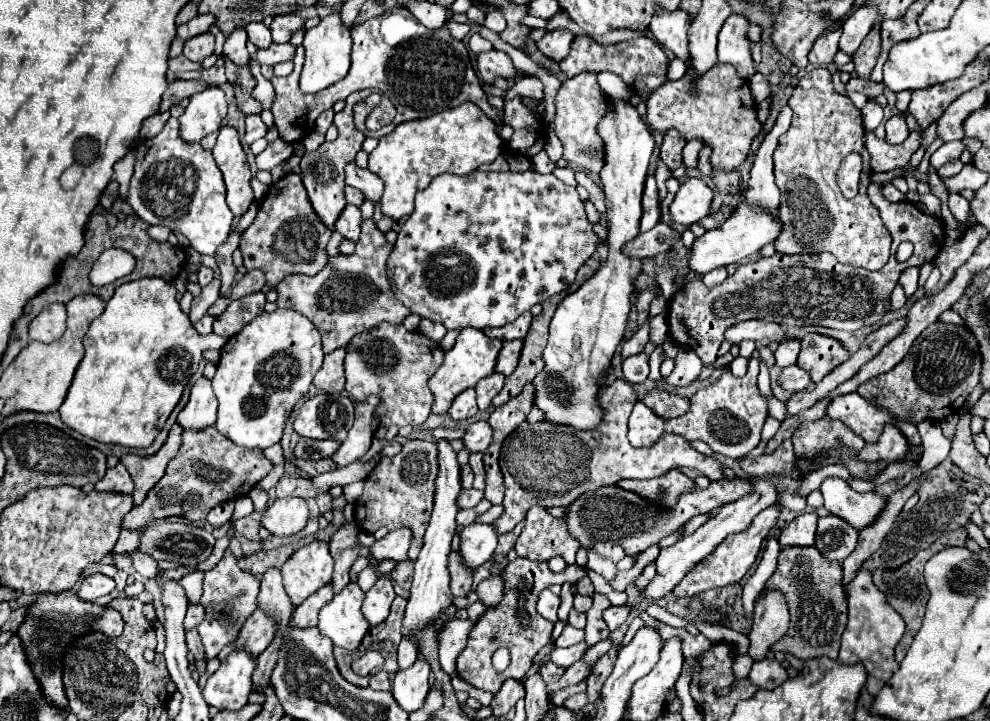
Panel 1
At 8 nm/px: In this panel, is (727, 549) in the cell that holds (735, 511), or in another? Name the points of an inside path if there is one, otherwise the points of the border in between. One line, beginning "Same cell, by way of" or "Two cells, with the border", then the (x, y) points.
Two cells, with the border (702, 561), (729, 535), (746, 530), (752, 523), (752, 520), (763, 510)

